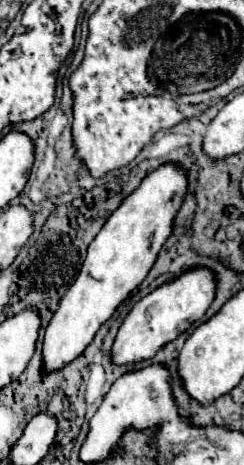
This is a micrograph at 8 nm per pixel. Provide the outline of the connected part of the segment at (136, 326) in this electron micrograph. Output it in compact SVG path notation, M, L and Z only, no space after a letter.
M192 269L184 275L176 277L174 281L158 287L144 299L140 299L124 323L118 329L118 335L114 339L110 359L114 365L130 365L130 363L142 363L152 359L166 343L174 341L178 335L182 335L192 323L200 321L204 317L206 309L212 303L216 291L214 273L210 269Z

